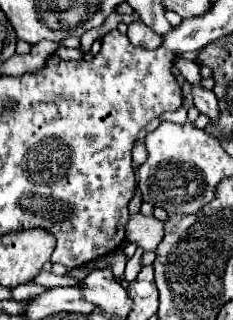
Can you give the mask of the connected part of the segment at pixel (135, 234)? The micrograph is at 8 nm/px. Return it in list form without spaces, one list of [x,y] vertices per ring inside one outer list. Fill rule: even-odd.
[[[132,214],[126,224],[126,238],[130,242],[138,242],[144,250],[154,250],[162,242],[164,224],[152,216]]]

